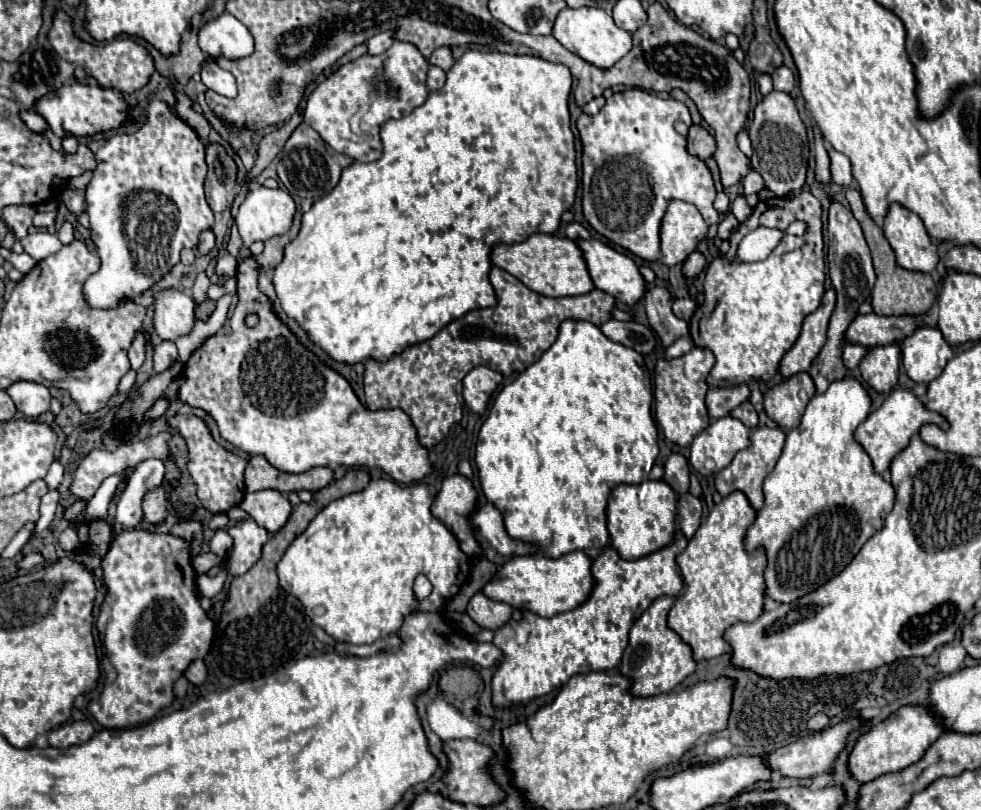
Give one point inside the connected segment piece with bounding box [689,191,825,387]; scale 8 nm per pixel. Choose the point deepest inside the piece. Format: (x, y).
(751, 315)

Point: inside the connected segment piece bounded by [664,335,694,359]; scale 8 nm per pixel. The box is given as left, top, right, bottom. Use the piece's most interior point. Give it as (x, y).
(684, 344)

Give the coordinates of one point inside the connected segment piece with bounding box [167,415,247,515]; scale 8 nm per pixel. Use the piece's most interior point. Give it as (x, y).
(218, 473)

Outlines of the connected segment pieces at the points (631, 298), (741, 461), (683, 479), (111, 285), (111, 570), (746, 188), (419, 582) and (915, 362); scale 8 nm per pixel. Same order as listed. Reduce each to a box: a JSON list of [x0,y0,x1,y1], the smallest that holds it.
[[579,239,645,307],[715,427,785,509],[663,453,689,495],[85,99,213,307],[87,529,215,729],[743,169,765,195],[413,575,431,601],[903,327,955,383]]

